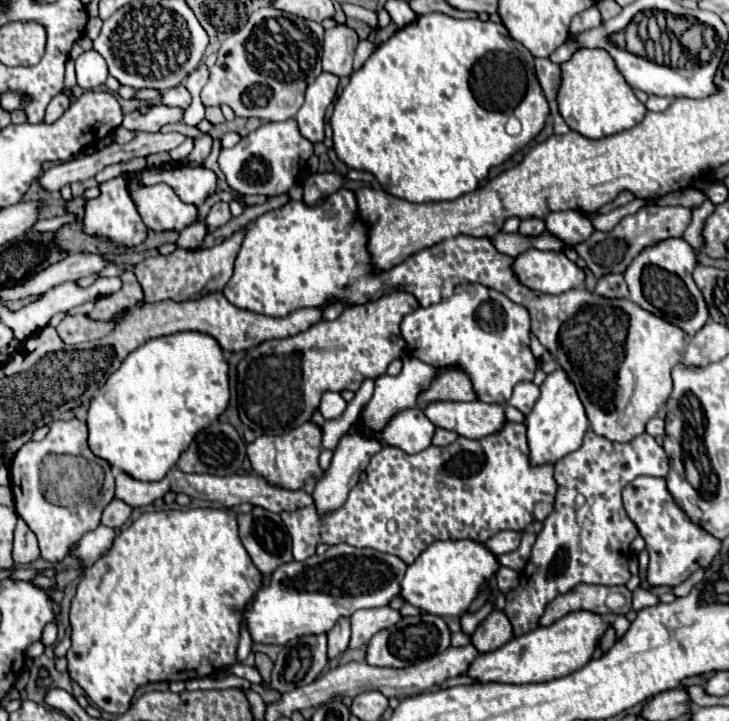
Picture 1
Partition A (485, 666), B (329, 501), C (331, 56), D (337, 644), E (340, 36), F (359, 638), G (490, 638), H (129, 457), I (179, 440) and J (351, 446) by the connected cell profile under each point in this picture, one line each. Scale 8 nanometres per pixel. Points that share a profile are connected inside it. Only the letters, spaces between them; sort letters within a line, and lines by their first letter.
A
B J
C E
D
F
G
H I

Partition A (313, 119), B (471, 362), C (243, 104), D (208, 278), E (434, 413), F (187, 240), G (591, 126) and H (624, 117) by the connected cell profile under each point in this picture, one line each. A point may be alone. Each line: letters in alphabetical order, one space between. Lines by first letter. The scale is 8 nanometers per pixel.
A
B
C
D
E
F
G H

